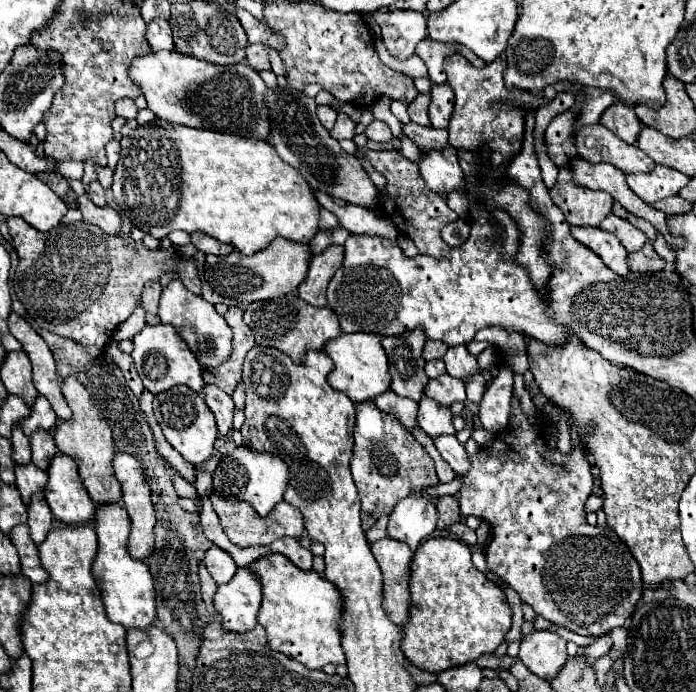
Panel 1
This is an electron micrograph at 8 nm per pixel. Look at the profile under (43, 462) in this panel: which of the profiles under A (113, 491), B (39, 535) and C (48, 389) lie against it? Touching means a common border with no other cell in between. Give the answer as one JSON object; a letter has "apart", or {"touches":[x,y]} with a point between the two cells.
{"A":{"touches":[54,441]},"B":"apart","C":"apart"}

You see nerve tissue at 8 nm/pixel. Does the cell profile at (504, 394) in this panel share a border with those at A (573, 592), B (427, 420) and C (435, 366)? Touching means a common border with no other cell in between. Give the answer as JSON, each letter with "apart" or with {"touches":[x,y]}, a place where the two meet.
{"A":{"touches":[509,416]},"B":"apart","C":"apart"}

